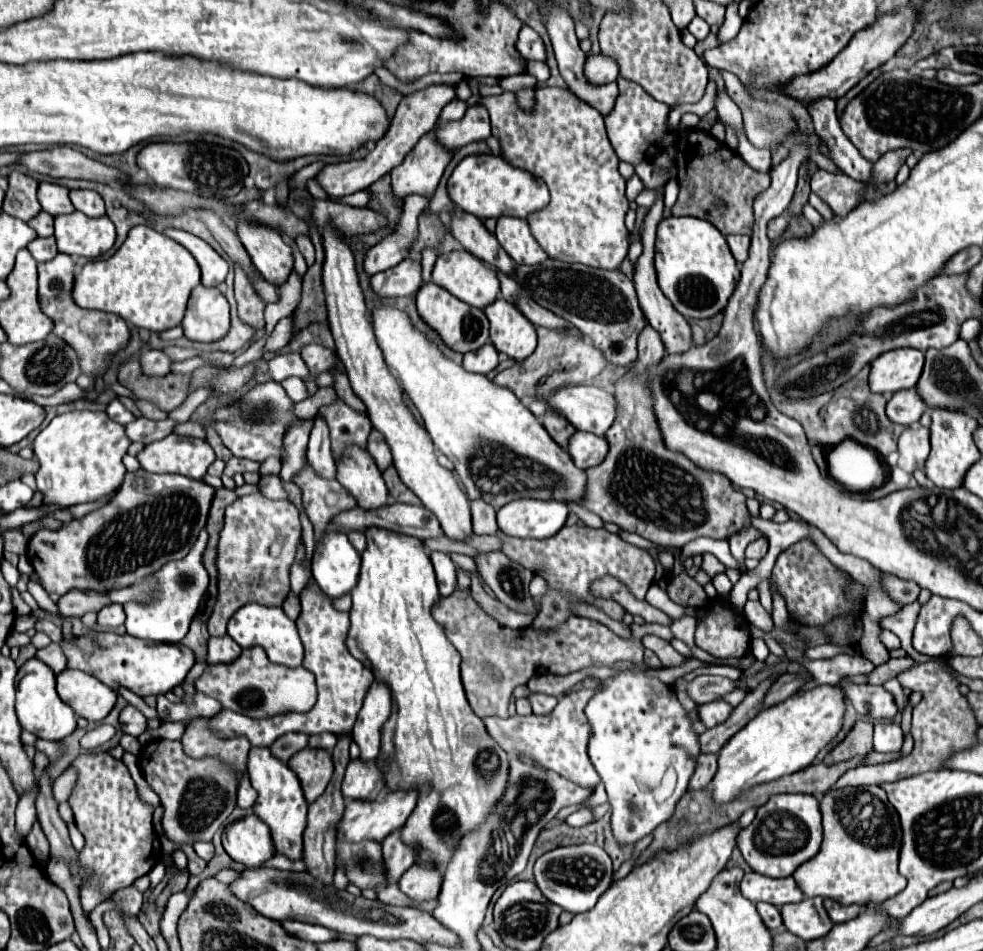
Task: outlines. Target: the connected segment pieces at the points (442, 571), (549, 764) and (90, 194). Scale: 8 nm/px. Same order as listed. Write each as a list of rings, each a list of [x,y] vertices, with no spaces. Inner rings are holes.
[[[431,552],[431,562],[437,576],[437,586],[441,596],[449,596],[455,590],[457,578],[455,578],[455,564],[449,558],[449,554],[443,552]]]
[[[573,690],[559,698],[555,710],[545,716],[519,716],[513,714],[507,720],[499,718],[485,718],[487,732],[495,738],[495,742],[511,756],[527,756],[539,762],[543,768],[553,770],[567,780],[581,784],[581,786],[597,786],[599,774],[593,770],[593,764],[587,756],[587,742],[589,742],[589,724],[583,714],[587,700],[593,696],[595,690]]]
[[[71,190],[69,198],[77,210],[81,210],[87,216],[103,216],[105,214],[105,202],[95,190]]]

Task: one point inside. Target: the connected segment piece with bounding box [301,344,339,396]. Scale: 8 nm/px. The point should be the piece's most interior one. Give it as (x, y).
(318, 359)

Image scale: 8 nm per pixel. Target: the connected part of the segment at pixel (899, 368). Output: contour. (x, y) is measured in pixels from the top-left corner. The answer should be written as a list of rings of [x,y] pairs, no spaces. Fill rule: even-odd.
[[[889,350],[871,362],[869,386],[873,392],[895,394],[917,386],[923,370],[921,350]]]

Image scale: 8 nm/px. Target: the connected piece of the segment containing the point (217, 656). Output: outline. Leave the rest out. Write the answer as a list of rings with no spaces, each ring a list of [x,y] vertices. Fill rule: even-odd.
[[[229,634],[209,638],[209,658],[207,658],[209,664],[233,662],[239,654],[241,654],[241,646]]]

